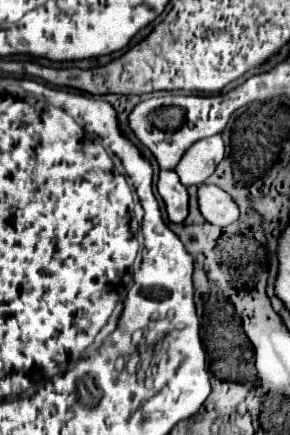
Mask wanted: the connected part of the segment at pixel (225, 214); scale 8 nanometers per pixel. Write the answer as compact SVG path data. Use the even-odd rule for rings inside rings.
M204 183L198 187L198 205L206 221L218 227L228 227L240 217L240 209L232 195L228 195L224 189L216 185Z

